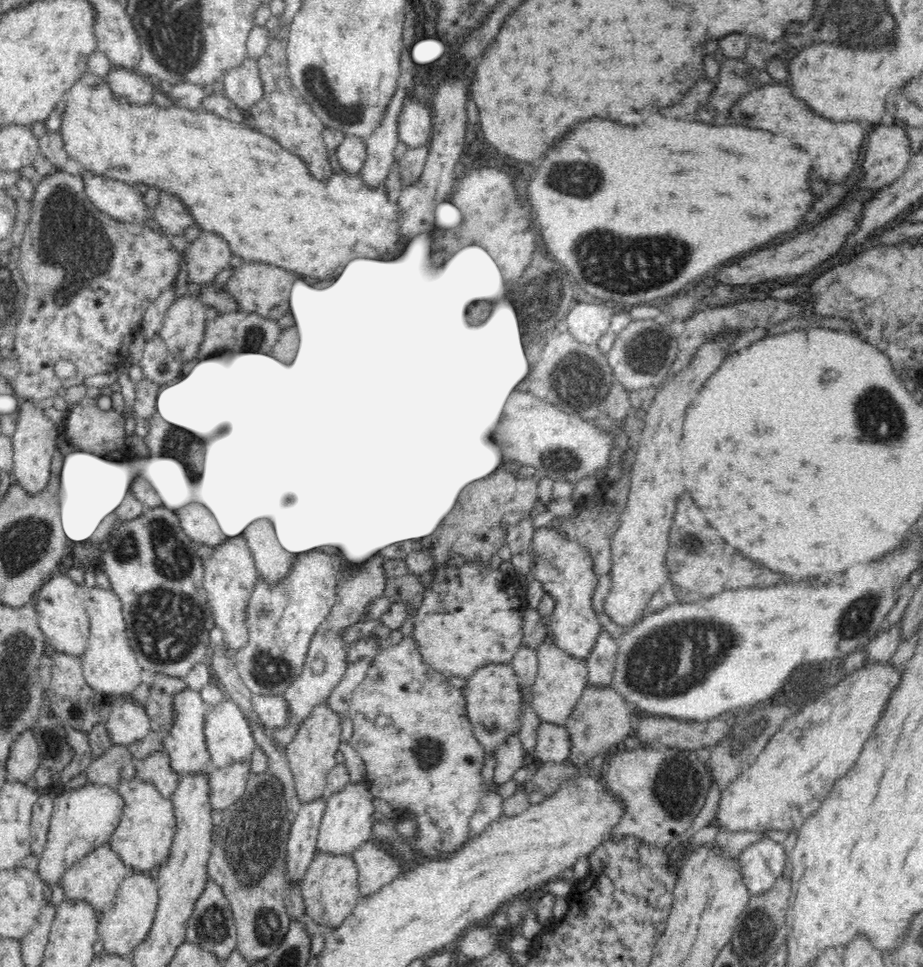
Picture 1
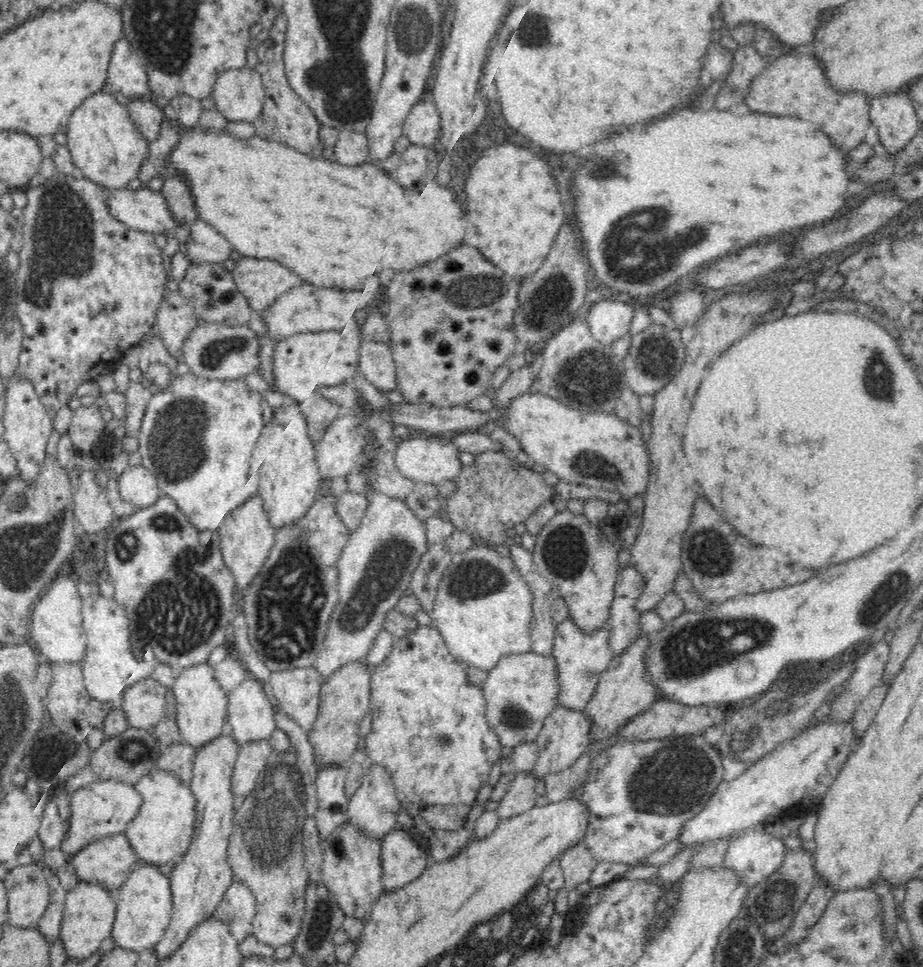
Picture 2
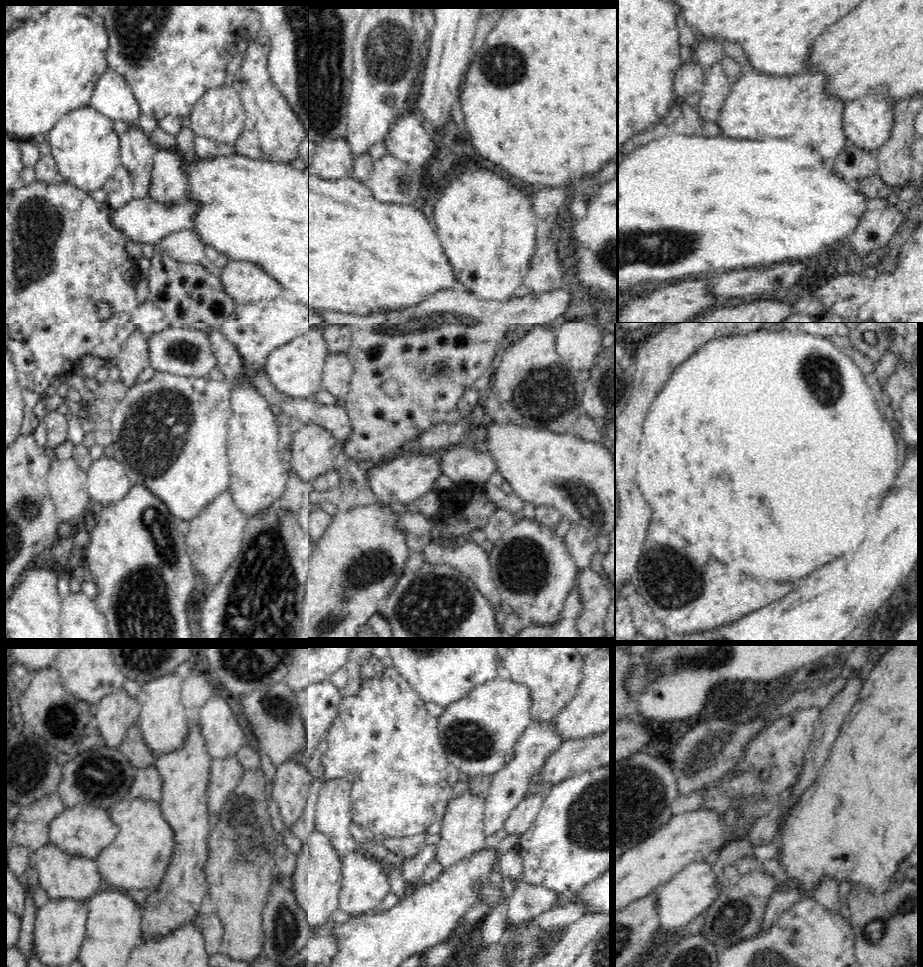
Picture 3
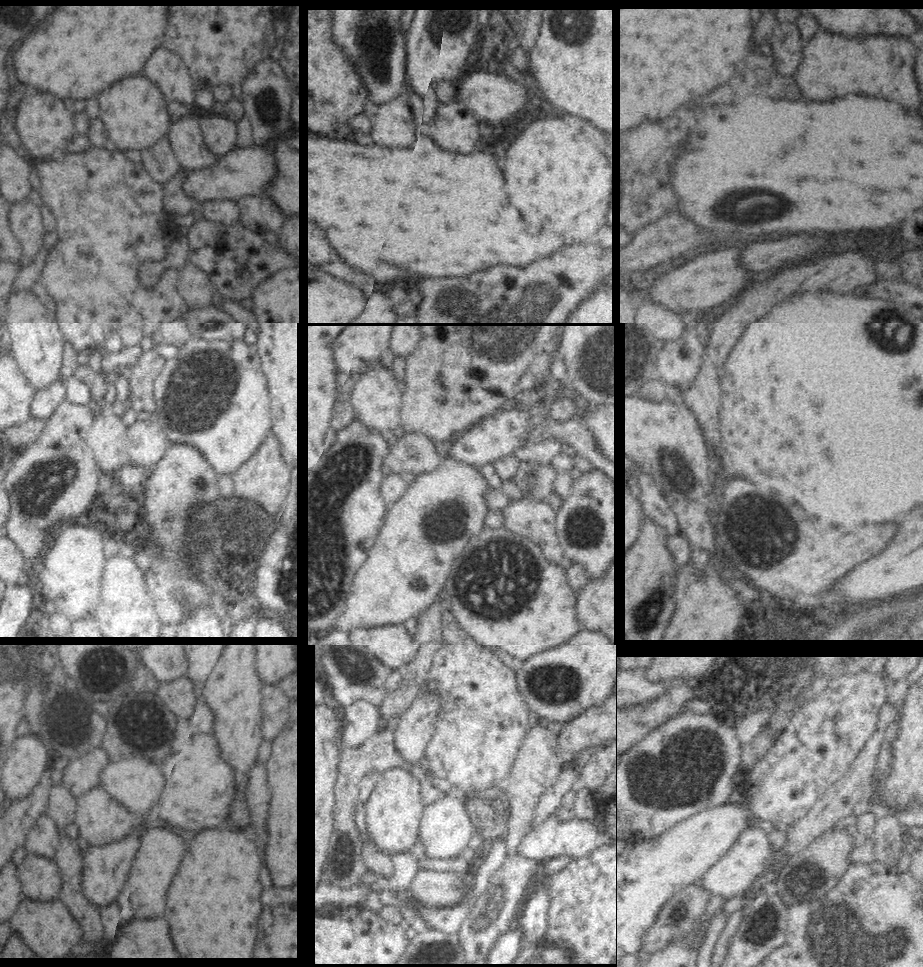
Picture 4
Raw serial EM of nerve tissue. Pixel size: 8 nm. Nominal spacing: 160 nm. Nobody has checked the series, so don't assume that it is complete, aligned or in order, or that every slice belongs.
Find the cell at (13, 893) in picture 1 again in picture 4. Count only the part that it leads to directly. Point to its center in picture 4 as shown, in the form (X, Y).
(40, 880)

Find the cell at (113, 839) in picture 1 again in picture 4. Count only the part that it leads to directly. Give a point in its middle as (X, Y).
(198, 793)

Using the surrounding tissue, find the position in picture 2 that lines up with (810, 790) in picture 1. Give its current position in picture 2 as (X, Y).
(823, 773)

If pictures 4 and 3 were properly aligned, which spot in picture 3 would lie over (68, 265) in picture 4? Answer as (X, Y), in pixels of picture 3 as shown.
(26, 298)

